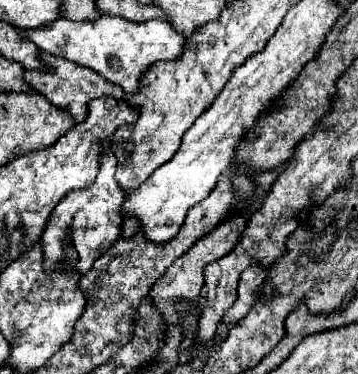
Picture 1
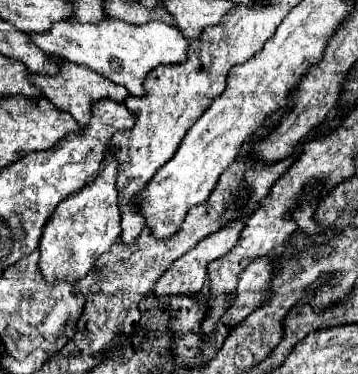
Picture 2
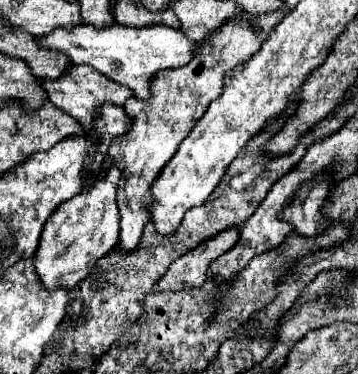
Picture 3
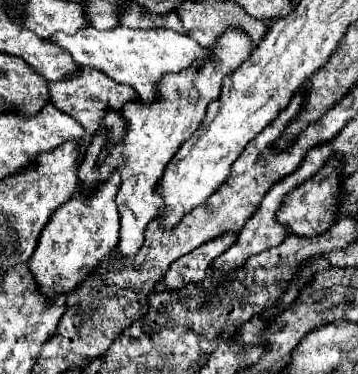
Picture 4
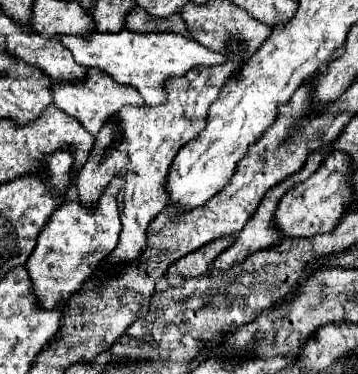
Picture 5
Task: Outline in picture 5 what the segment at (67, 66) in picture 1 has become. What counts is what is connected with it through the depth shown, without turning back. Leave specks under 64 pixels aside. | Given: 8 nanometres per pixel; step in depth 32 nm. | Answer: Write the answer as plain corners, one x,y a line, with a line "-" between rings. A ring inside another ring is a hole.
88,70
88,74
82,80
76,80
76,82
56,82
56,84
52,84
52,96
54,96
54,106
60,108
62,112
74,116
76,120
80,120
80,124
90,134
98,134
98,130
104,126
104,122
112,114
120,112
120,108
124,104
136,104
136,106
144,104
142,96
136,92
136,88
114,82
102,70
94,70
94,74
90,74
90,70

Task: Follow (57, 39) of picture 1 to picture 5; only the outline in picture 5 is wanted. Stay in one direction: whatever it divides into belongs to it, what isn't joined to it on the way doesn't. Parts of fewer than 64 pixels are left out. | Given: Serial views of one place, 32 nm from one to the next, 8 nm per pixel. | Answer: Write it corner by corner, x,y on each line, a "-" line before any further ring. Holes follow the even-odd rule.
132,30
120,32
92,32
88,40
80,40
80,36
60,36
64,48
68,48
74,60
86,68
100,68
108,72
120,84
134,86
146,104
162,104
166,98
164,82
170,76
182,76
194,66
216,66
222,64
224,58
218,52
212,52
200,46
196,40
186,36
176,36
176,32
150,32
140,34

